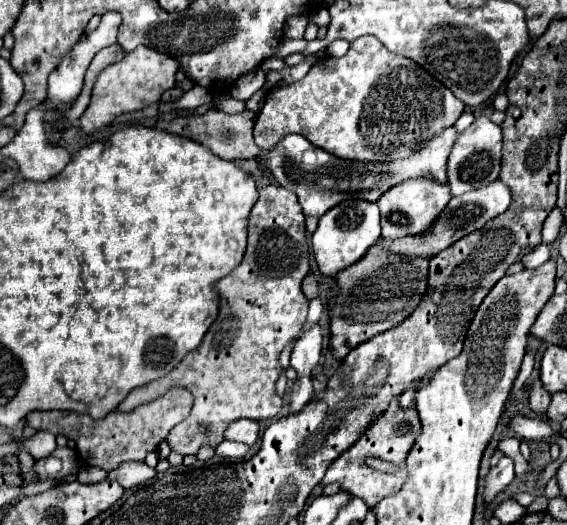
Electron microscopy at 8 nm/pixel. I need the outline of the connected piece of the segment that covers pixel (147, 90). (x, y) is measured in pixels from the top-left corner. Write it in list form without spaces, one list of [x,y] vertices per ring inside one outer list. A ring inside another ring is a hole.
[[[148,46],[136,48],[134,52],[126,54],[120,62],[102,70],[102,74],[98,76],[98,80],[94,84],[90,106],[80,118],[80,128],[86,134],[92,134],[98,128],[108,126],[120,114],[142,110],[150,104],[160,102],[162,94],[176,86],[176,72],[178,72],[178,60],[176,58],[162,54],[162,52],[156,52]]]

